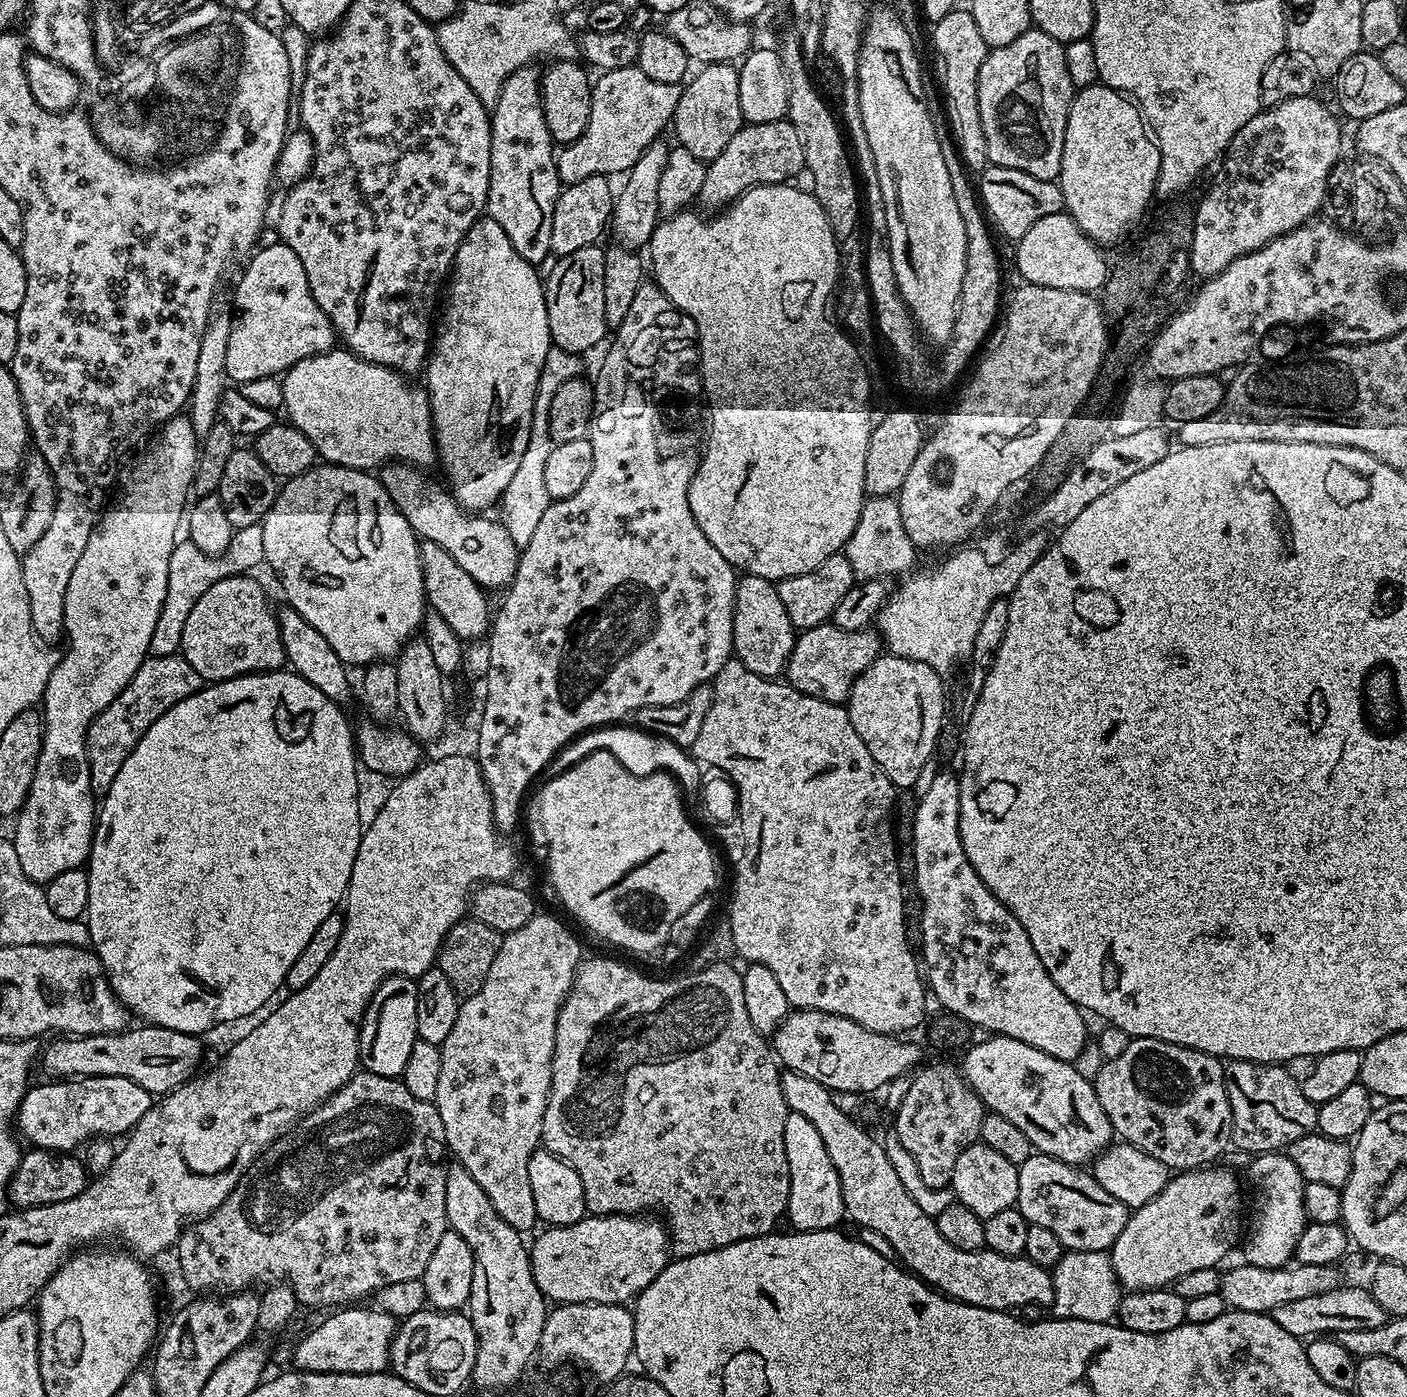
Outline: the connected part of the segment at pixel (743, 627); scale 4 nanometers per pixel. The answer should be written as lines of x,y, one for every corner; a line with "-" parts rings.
741,575
736,581
736,617
732,635
735,659
742,661
746,670
754,670
754,674
779,677
788,667
790,650
794,650
797,635
798,629
790,622
782,598
778,598
776,584
761,576

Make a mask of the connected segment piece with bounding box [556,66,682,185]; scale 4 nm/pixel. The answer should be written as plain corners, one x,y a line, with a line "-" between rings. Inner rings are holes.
635,66
610,70
597,75
592,85
590,122
573,144
565,144
556,156
556,169
565,185
582,182
587,176
615,177
615,172
627,174
642,158
642,154
661,139
660,131
672,123
680,84
654,82

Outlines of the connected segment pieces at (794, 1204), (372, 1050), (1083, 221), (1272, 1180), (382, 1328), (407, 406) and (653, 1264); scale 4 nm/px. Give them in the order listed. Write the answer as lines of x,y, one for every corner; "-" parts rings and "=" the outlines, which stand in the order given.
789,1112
786,1118
786,1158
790,1166
790,1198
788,1199
788,1211
786,1220
791,1227
798,1232
817,1232
827,1228
835,1229
840,1219
845,1219
844,1199
842,1198
842,1186
838,1178
838,1170
834,1162
830,1162
830,1154
826,1154
826,1145
818,1134
818,1126
810,1122
797,1112
=
388,976
374,990
360,1020
360,1064
363,1071
379,1076
403,1077
410,1049
418,1030
416,980
410,976
=
1097,82
1073,95
1066,118
1066,138
1062,146
1058,183
1064,199
1064,211
1092,239
1092,243
1101,246
1112,244
1143,218
1148,203
1156,196
1159,169
1160,151
1155,139
1140,115
1140,109
1123,92
1115,92
1113,88
=
1286,1152
1259,1153
1248,1166
1248,1180
1254,1192
1254,1212
1242,1240
1245,1263
1259,1268
1285,1267
1294,1257
1298,1238
1308,1223
1304,1206
1304,1175
=
344,1306
333,1311
317,1328
312,1328
296,1344
292,1360
302,1372
341,1372
342,1374
370,1374
389,1367
391,1342
395,1338
397,1317
375,1306
=
343,346
330,352
302,358
282,376
283,411
288,411
287,423
293,424
316,447
321,461
343,468
376,470
387,462
399,462
413,466
437,463
436,433
432,427
432,411
428,393
419,383
407,384
407,379
381,364
363,360
=
588,1214
577,1224
545,1227
545,1232
530,1244
538,1290
545,1300
556,1304
627,1305
670,1263
668,1229
659,1219
652,1219
656,1218

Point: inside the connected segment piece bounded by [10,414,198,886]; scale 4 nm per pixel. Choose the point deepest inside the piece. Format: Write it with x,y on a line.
112,606

